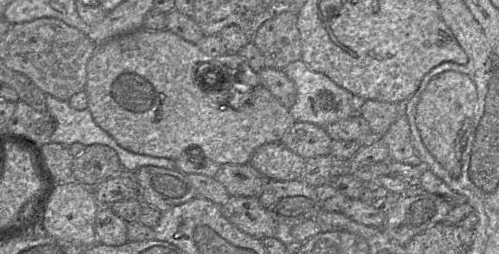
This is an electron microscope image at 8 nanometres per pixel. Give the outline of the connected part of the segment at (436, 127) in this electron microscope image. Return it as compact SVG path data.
M446 71L433 78L422 93L416 109L416 125L424 145L440 165L454 178L462 172L456 157L456 138L463 122L471 120L477 103L477 88L467 75Z

